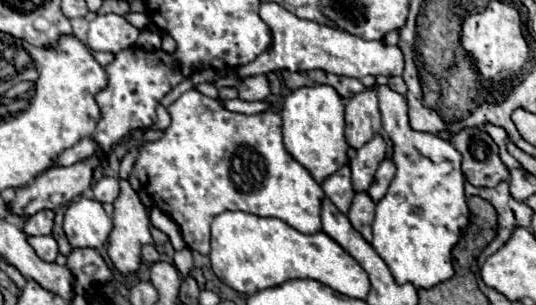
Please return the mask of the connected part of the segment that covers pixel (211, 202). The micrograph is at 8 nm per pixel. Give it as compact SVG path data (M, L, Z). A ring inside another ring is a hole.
M187 90L179 100L167 106L171 126L163 132L163 138L145 142L139 148L139 156L133 164L133 172L151 196L153 204L177 222L185 244L191 250L209 254L209 230L215 214L225 210L241 210L257 216L271 216L287 222L303 234L315 234L321 230L321 200L325 198L321 186L283 146L281 114L267 110L263 114L237 114L227 110L219 98L203 96L197 90Z

